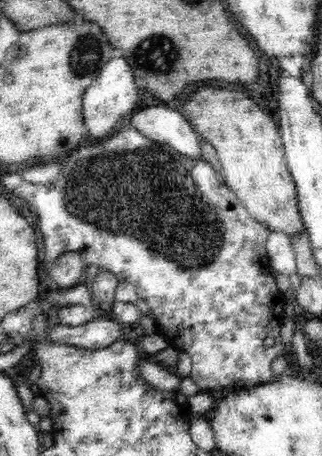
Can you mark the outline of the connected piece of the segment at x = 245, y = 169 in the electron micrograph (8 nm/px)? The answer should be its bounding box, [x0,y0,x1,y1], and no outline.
[181,86,306,234]

